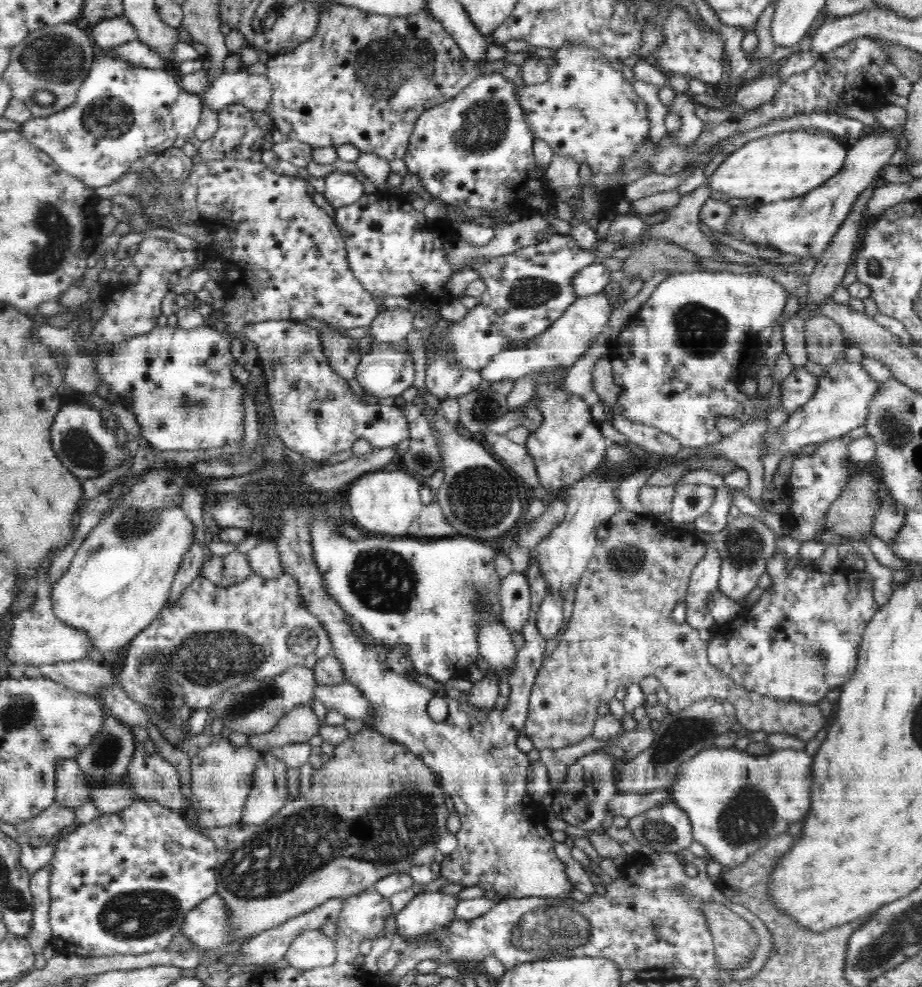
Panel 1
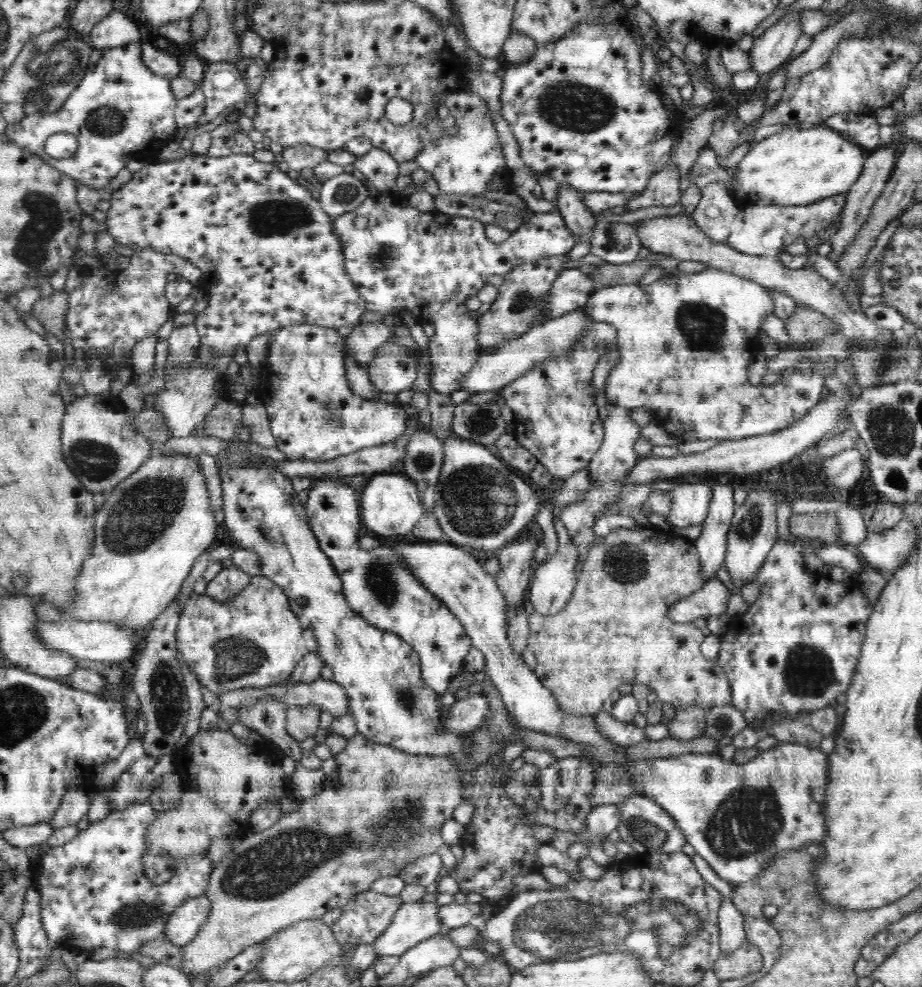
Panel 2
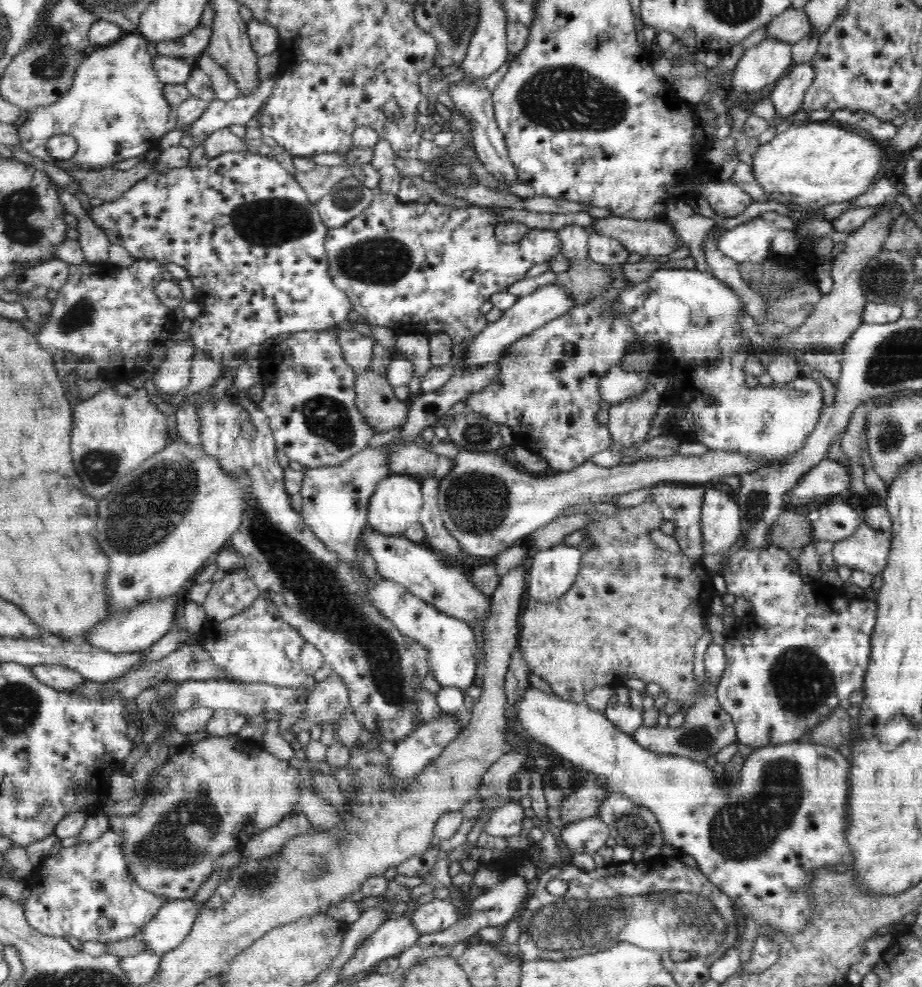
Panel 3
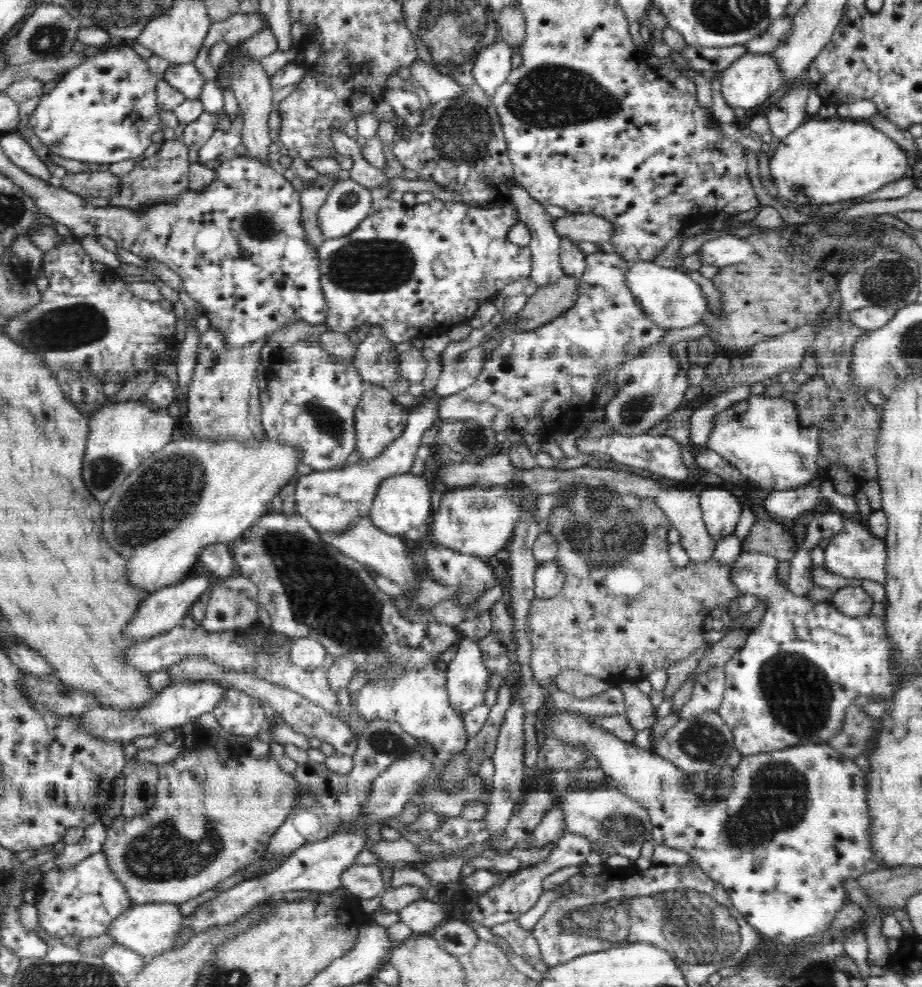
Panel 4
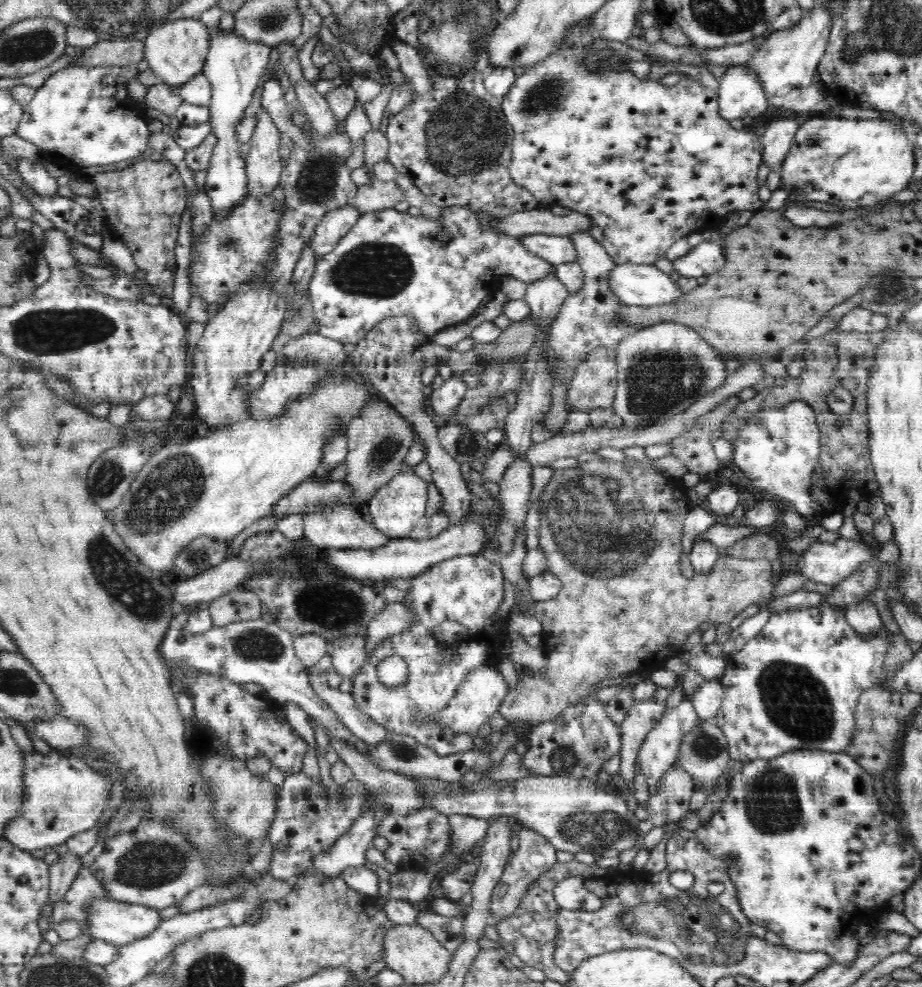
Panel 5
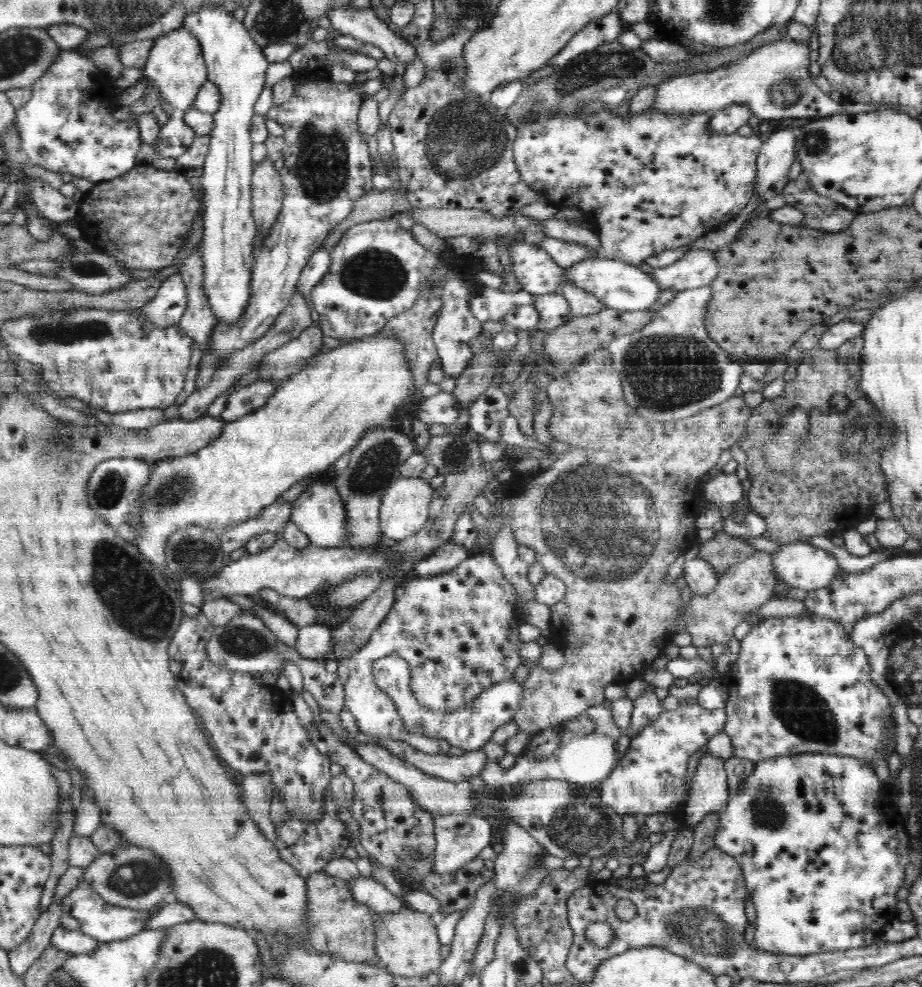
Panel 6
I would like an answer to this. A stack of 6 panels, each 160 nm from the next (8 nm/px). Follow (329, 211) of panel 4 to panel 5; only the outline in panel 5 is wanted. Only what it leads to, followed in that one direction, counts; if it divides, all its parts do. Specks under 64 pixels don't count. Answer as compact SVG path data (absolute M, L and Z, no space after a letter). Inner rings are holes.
M353 204L350 207L338 208L328 212L319 222L310 244L314 247L316 260L328 254L340 239L356 224L360 211Z

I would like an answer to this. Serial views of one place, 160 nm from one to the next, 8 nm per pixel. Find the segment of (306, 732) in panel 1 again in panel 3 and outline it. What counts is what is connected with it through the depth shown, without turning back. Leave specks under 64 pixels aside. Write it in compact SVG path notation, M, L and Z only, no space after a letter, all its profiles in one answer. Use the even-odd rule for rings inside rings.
M334 671L329 678L317 682L314 692L310 692L306 698L302 728L309 730L316 724L324 722L333 723L337 721L349 705L348 689Z

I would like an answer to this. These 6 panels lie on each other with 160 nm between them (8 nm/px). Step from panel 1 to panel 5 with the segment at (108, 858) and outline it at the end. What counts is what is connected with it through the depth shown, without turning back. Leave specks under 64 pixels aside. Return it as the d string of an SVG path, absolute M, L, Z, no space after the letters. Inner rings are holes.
M82 867L76 880L72 882L62 900L56 901L52 910L52 923L60 924L65 920L78 923L83 933L86 933L86 901L108 898L108 893L102 889L102 884L92 874L92 869Z

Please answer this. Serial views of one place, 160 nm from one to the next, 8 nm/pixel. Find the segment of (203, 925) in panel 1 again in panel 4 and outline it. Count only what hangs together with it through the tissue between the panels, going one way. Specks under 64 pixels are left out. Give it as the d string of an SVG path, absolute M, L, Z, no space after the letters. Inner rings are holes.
M166 903L136 905L124 910L118 918L114 919L105 934L112 937L117 945L124 946L144 957L146 961L150 961L173 949L175 937L182 930L180 927L182 918L184 917L178 905Z

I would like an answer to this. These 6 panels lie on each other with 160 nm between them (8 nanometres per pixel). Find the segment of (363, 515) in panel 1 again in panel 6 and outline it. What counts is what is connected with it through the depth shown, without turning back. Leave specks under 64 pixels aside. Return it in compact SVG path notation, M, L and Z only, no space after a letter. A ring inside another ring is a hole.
M401 477L394 482L382 498L379 508L380 528L382 535L396 542L404 541L413 534L419 532L429 517L431 498L435 496L435 490L428 482L419 478Z

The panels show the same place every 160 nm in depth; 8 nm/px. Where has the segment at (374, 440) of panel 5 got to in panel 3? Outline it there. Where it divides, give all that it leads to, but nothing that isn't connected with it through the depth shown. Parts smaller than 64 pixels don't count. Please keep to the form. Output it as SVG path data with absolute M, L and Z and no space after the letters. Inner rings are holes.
M370 370L355 378L357 408L374 436L400 428L407 422L410 408L396 398L393 390L386 376Z

